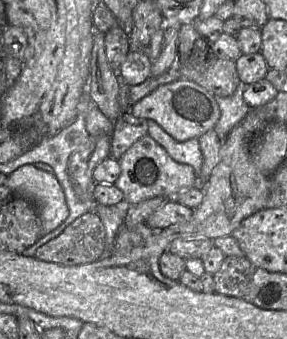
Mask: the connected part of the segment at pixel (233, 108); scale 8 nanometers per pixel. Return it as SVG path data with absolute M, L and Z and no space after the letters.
M240 83L234 94L229 97L215 97L221 115L214 130L222 141L236 125L242 123L251 110L243 100L243 91L248 85L250 84Z

